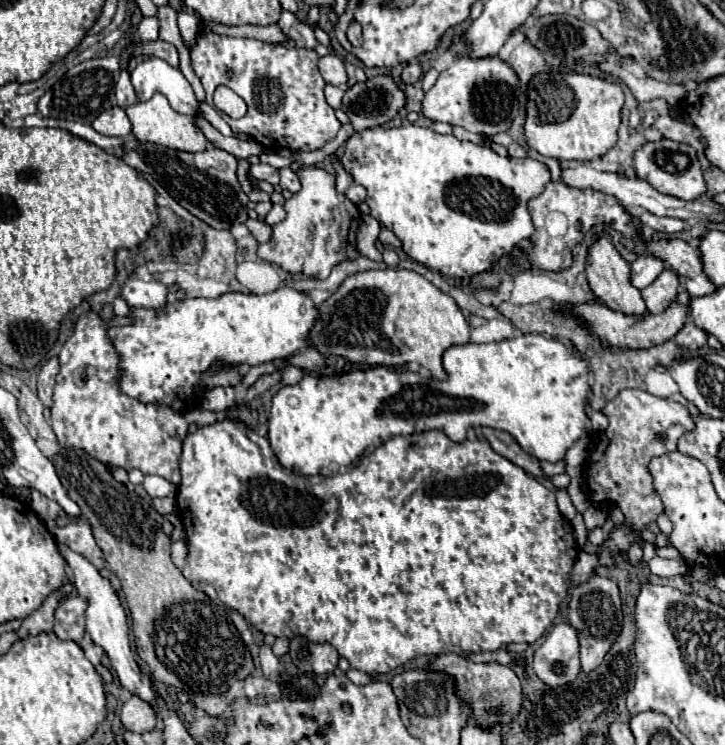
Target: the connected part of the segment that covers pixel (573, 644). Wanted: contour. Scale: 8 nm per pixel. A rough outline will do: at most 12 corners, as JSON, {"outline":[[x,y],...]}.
{"outline":[[558,623],[534,653],[534,673],[560,687],[580,673],[578,635]]}

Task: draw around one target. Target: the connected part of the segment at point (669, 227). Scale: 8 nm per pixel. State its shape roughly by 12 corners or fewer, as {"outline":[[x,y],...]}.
{"outline":[[642,213],[640,221],[660,233],[690,229],[688,221]]}

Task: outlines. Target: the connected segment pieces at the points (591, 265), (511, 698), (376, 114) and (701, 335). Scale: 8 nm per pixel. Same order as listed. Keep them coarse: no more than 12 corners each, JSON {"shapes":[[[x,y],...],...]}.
{"shapes":[[[608,233],[590,245],[586,277],[610,309],[646,313],[630,263]],[[442,655],[428,669],[452,673],[470,723],[512,727],[522,685],[500,663]],[[388,73],[348,87],[354,131],[390,123],[406,93]],[[690,321],[676,335],[680,347],[704,347],[706,331]]]}

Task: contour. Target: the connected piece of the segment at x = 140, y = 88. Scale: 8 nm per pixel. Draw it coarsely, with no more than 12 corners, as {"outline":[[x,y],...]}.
{"outline":[[140,61],[132,83],[140,101],[162,93],[182,115],[196,115],[198,99],[178,67]]}

